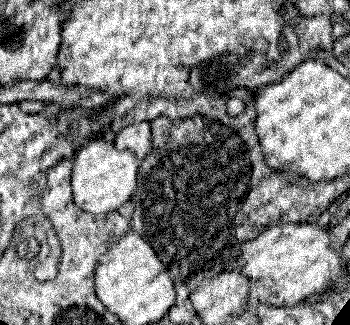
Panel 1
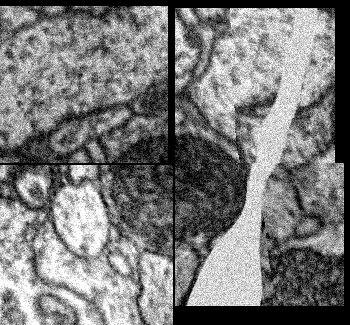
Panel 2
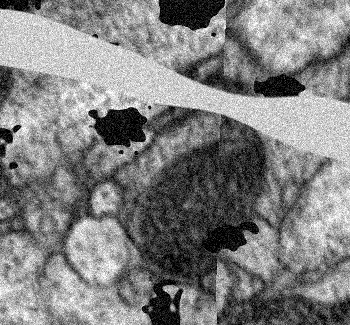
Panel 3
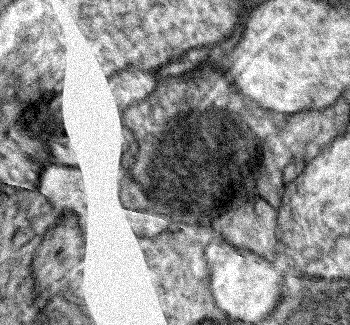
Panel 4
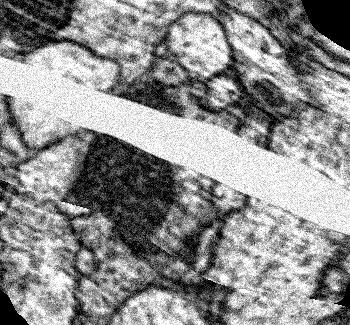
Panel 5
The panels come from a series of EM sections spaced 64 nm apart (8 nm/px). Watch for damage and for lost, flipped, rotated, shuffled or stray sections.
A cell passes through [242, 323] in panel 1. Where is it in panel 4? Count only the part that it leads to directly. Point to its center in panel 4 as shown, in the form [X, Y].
[281, 264]

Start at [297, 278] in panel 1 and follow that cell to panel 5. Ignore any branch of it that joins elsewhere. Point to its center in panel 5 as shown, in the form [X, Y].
[37, 298]

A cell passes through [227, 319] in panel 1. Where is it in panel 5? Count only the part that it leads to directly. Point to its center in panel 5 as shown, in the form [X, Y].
[47, 177]

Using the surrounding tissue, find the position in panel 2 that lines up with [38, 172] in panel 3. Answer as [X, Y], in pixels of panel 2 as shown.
[9, 142]

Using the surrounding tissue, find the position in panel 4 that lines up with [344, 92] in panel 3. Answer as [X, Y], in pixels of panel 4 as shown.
[339, 131]

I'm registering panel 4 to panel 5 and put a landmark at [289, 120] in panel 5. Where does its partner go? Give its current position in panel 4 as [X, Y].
[44, 84]

